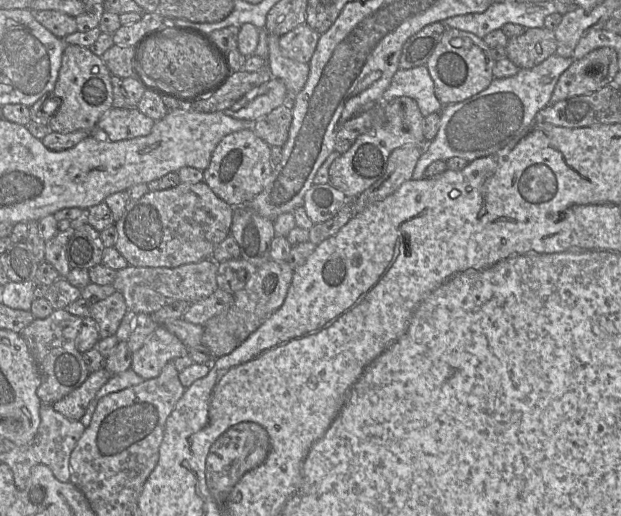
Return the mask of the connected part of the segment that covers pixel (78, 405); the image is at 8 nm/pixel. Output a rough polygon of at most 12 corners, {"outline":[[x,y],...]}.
{"outline":[[105,367],[89,373],[78,388],[53,408],[81,420],[111,375]]}

